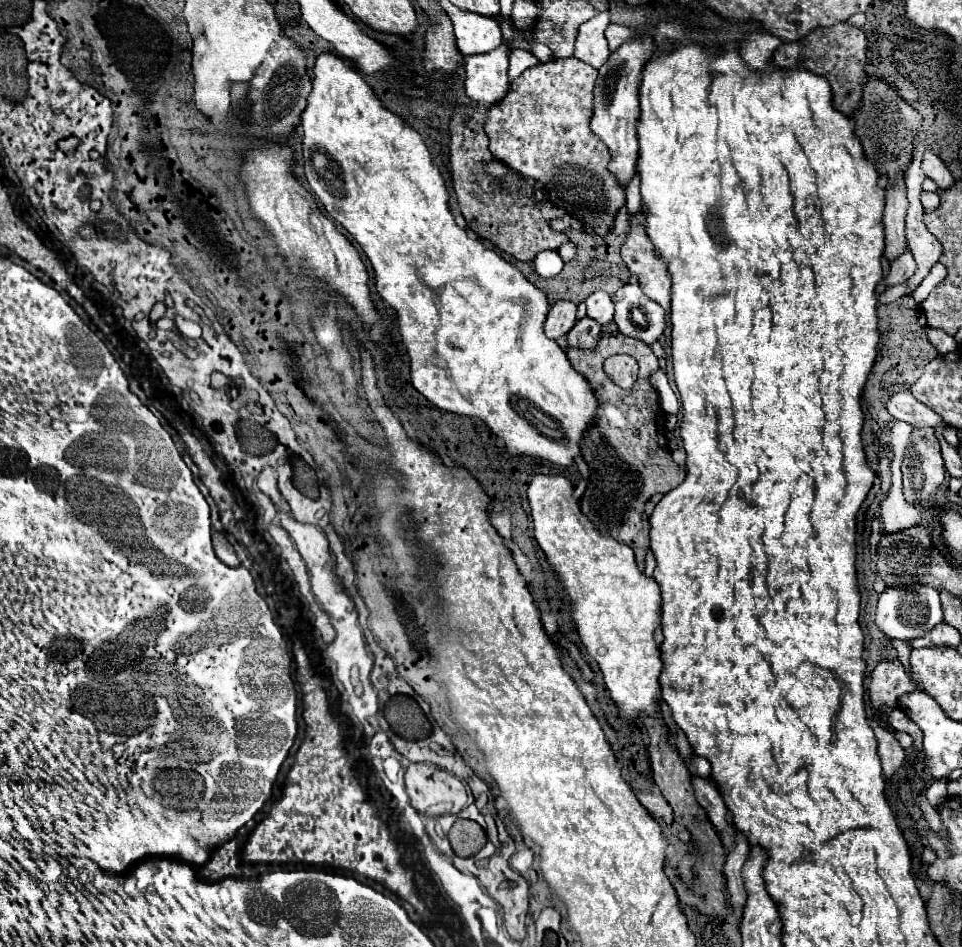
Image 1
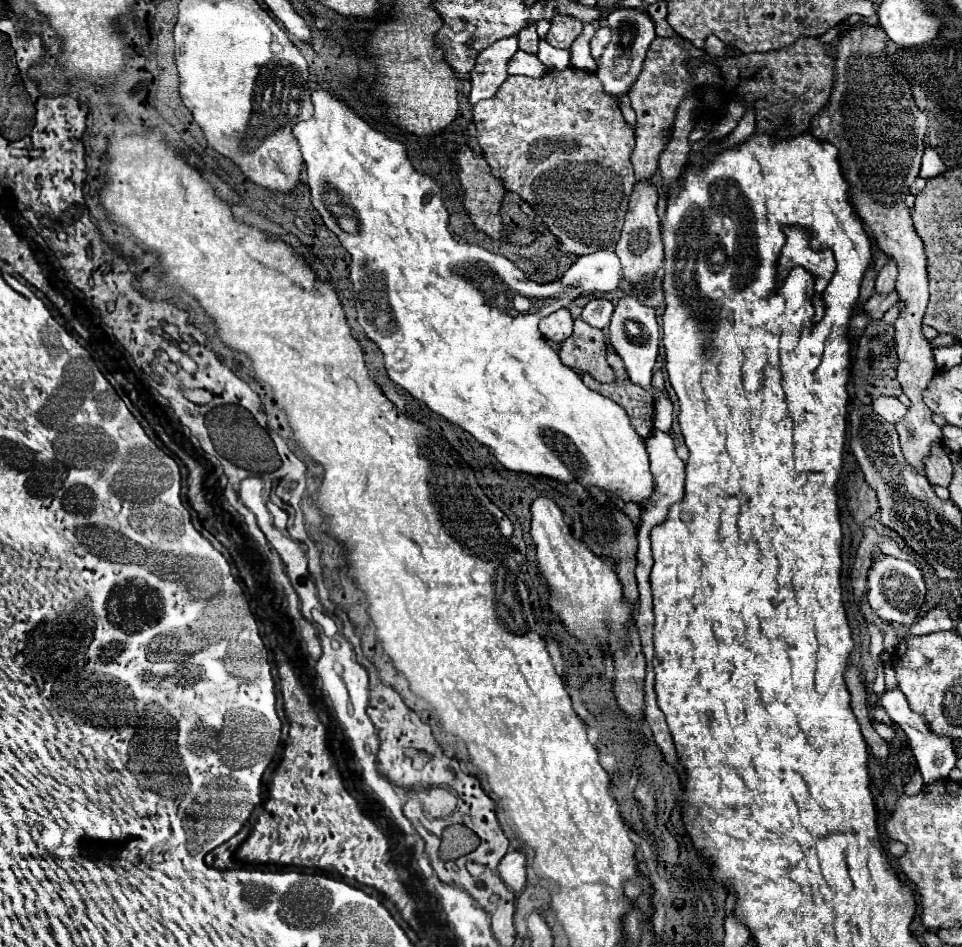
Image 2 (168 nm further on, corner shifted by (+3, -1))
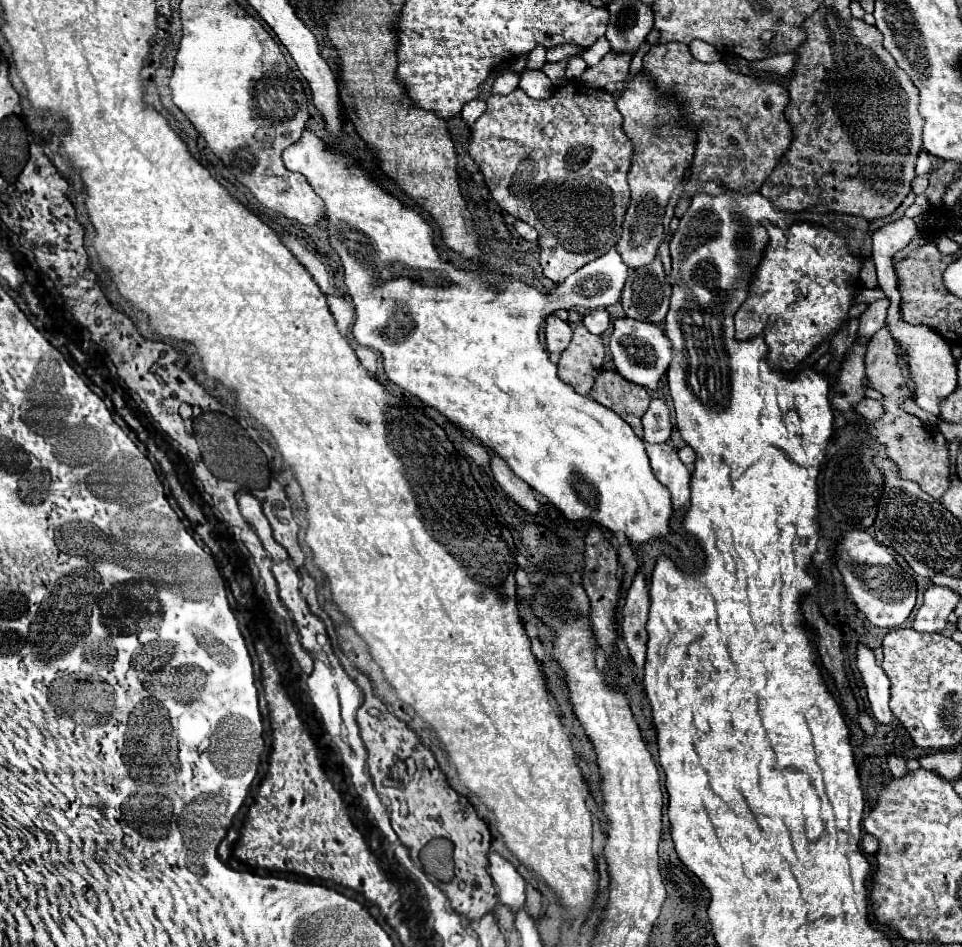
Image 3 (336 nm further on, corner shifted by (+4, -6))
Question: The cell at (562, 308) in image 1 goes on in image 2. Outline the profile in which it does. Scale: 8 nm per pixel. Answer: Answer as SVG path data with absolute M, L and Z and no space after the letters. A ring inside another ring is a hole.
M560 308L558 312L548 314L546 318L540 320L540 332L544 334L546 340L550 342L562 342L572 334L572 316L568 308Z

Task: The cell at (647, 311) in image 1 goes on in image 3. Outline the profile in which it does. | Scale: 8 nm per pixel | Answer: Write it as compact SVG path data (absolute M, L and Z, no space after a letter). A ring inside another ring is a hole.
M629 317L617 319L615 321L615 331L611 335L611 353L613 353L613 363L617 371L627 379L633 381L641 387L647 387L651 391L657 389L657 383L661 377L667 373L669 363L673 359L673 347L671 341L665 337L663 329L653 325L653 323L641 323Z

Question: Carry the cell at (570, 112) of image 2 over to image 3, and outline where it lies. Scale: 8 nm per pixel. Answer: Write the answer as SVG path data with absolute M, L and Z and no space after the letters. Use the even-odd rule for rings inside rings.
M569 81L565 87L555 89L551 99L547 99L547 101L531 101L531 97L527 97L521 89L517 89L515 93L511 93L507 97L493 97L491 95L487 99L487 111L475 121L475 125L471 129L473 137L471 137L471 143L469 143L469 155L479 165L479 171L483 173L483 181L485 181L489 193L493 195L493 199L499 203L501 209L505 209L513 217L533 225L539 231L537 241L539 241L539 251L541 251L539 259L541 259L543 275L557 285L563 283L571 273L575 273L583 265L601 257L603 253L607 253L607 249L617 245L617 241L621 237L621 223L623 223L623 215L625 215L627 205L629 205L627 173L631 169L629 163L631 163L631 153L633 153L633 145L631 145L629 137L625 137L625 133L621 131L621 121L623 121L621 113L615 109L615 97L611 93L607 93L603 89L585 87L581 81Z

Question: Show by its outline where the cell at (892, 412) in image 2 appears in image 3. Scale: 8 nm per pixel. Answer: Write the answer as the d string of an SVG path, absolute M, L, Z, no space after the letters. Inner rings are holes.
M861 399L855 405L855 413L859 413L865 419L873 419L875 421L875 417L881 417L883 415L883 407L875 399Z

